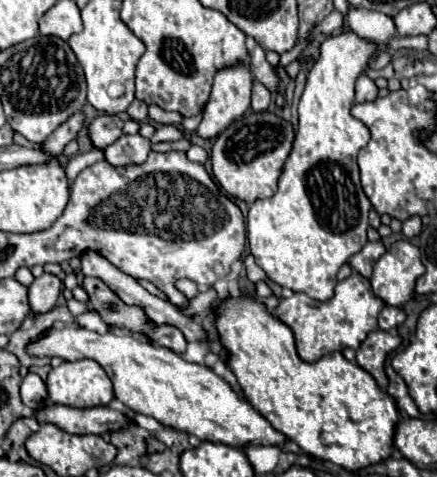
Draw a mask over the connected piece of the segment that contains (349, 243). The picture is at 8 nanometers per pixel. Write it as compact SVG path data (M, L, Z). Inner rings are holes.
M341 32L321 44L321 56L309 70L307 86L299 102L299 128L293 152L289 154L279 178L279 190L271 198L255 200L247 214L247 242L257 264L279 286L291 288L293 292L305 292L319 302L333 296L339 268L367 242L367 214L371 202L359 182L357 152L361 146L367 146L369 130L361 120L353 118L349 110L353 106L355 80L367 68L373 54L375 46L359 38L355 32Z

